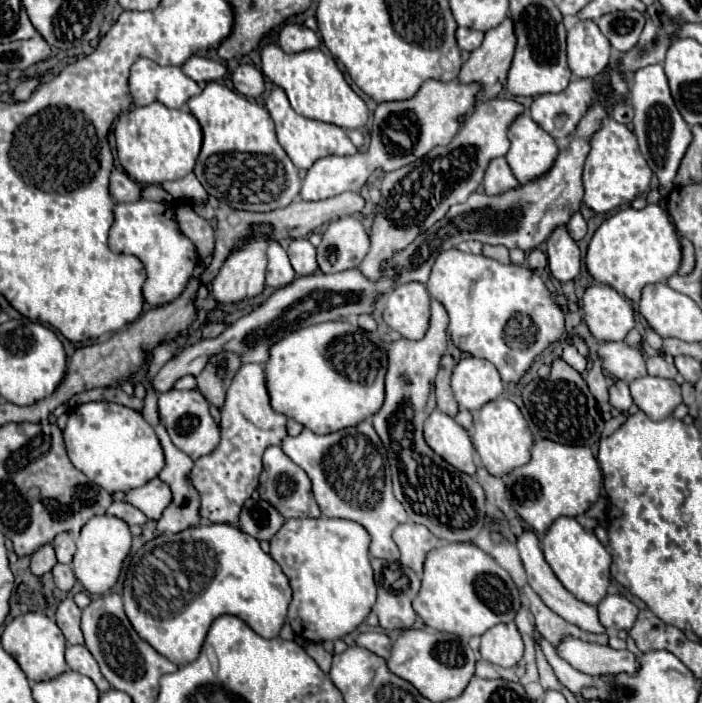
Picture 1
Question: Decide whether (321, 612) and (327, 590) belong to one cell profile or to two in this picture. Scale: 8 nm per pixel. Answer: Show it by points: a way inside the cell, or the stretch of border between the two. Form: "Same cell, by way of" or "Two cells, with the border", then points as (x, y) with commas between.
Same cell, by way of (327, 602)

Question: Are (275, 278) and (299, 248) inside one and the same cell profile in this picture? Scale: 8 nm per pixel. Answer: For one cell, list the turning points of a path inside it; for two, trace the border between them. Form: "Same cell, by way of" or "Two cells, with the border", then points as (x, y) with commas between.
Two cells, with the border (286, 245), (286, 251), (288, 252), (290, 263), (292, 264), (292, 267), (294, 268), (294, 271), (296, 272), (297, 276)

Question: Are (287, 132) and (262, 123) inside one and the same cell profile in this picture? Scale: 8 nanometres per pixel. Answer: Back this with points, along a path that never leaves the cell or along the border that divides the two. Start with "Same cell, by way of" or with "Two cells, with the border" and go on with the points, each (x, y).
Two cells, with the border (263, 103), (268, 113), (270, 113), (270, 117), (274, 120), (276, 135), (280, 145), (288, 154), (288, 157), (290, 157), (292, 163), (301, 172)

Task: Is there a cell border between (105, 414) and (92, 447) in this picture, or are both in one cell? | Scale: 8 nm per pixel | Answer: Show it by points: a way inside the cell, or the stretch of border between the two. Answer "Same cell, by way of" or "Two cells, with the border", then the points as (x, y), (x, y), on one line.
Same cell, by way of (106, 430)

